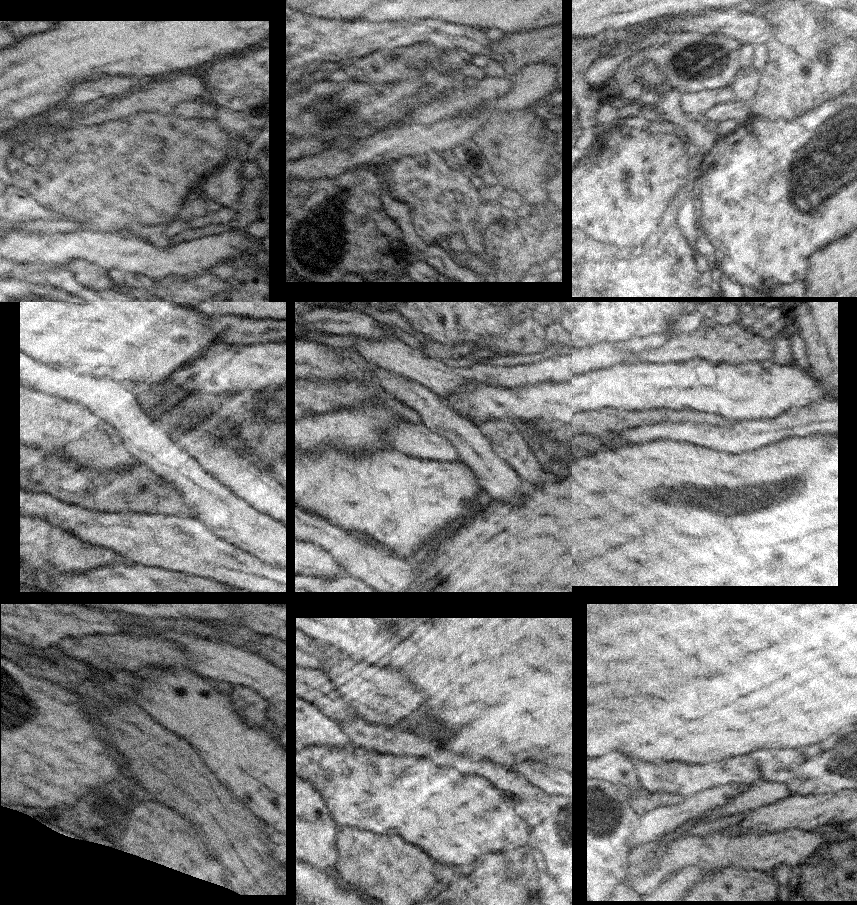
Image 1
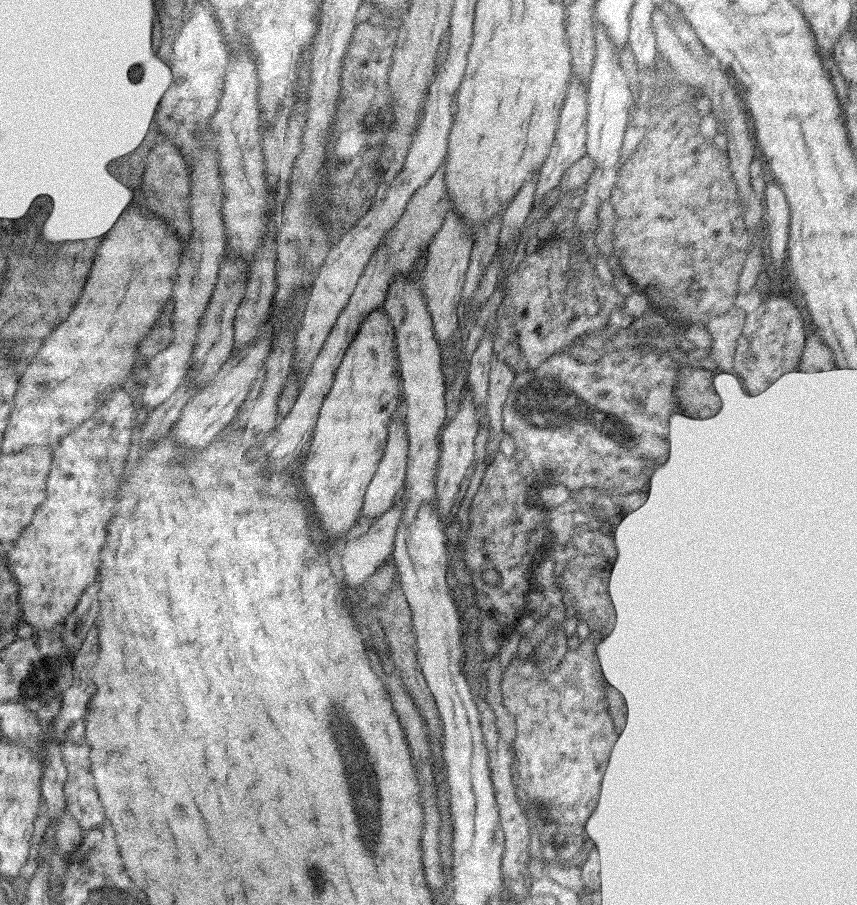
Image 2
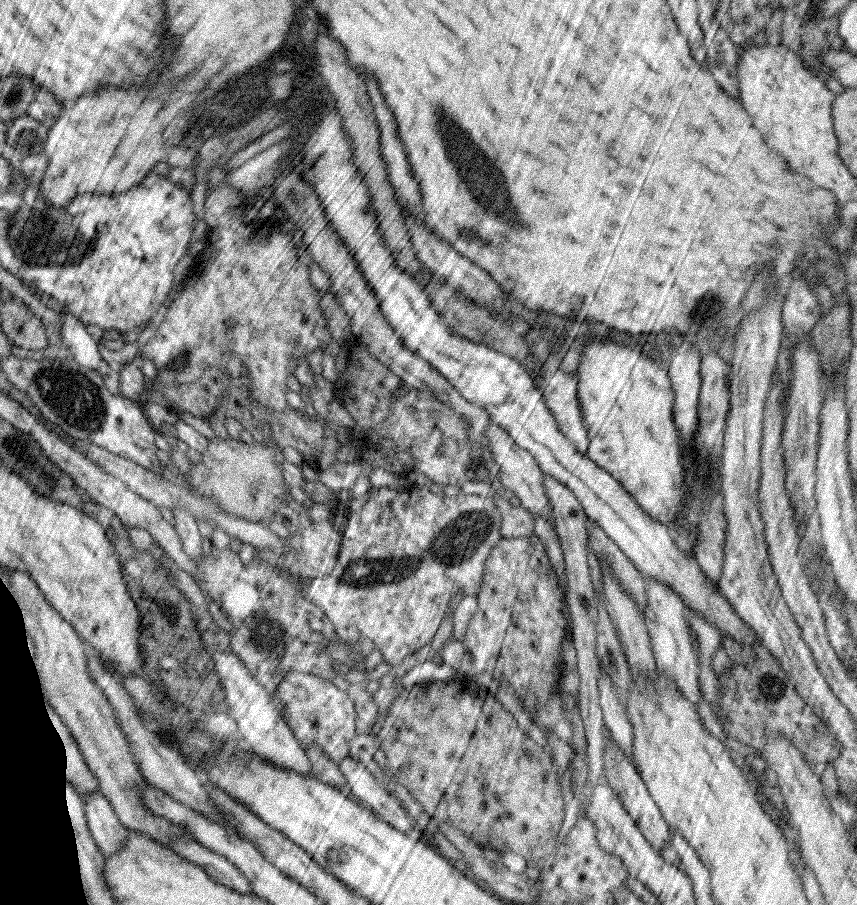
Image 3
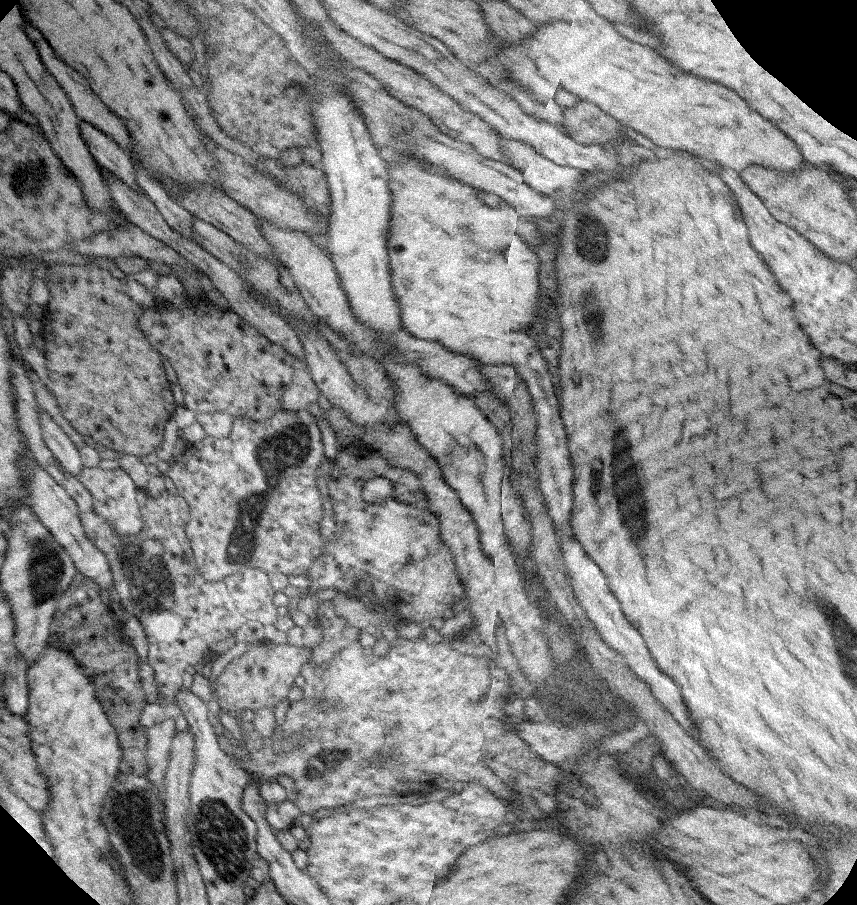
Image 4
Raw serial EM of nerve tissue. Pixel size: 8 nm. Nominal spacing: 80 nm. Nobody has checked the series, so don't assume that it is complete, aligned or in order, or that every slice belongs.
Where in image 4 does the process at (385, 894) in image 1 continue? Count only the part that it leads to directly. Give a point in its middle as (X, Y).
(818, 207)

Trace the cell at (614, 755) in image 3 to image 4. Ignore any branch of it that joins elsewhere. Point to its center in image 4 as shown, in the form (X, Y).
(104, 151)

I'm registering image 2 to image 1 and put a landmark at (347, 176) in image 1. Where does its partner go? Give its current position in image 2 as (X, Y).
(625, 421)

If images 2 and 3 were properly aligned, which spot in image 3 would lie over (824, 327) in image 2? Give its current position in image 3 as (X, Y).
(282, 762)

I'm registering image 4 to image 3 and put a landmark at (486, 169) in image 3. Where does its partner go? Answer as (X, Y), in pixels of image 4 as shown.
(640, 513)

